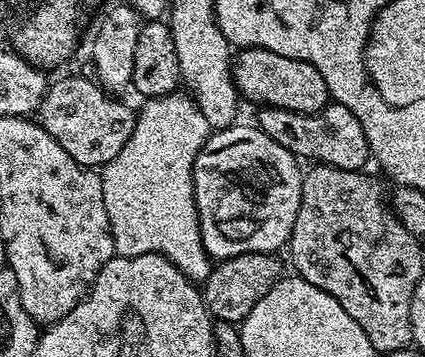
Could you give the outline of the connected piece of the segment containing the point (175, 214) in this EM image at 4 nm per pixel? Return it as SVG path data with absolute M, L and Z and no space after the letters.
M151 97L145 102L146 105L136 113L134 130L130 133L128 143L124 143L124 151L116 155L101 170L102 190L104 191L104 211L108 211L108 223L112 231L114 240L114 252L120 257L135 257L136 255L148 255L149 253L158 253L161 257L166 257L176 268L183 273L189 281L195 283L205 283L212 268L212 259L206 254L206 248L200 235L200 225L198 223L198 212L196 211L196 199L194 198L194 160L199 151L204 147L208 136L208 126L204 115L195 107L193 100L174 101L170 97Z

